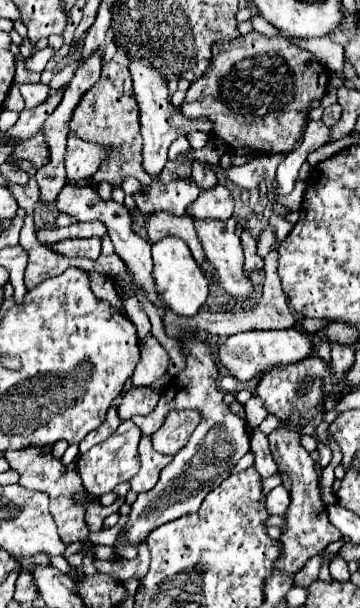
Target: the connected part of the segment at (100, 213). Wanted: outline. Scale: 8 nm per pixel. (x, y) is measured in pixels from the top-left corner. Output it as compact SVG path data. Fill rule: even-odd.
M66 183L62 187L62 213L74 217L76 221L100 221L106 225L108 229L108 235L114 243L114 249L116 253L122 257L122 261L126 263L130 275L134 277L136 285L140 285L146 293L148 293L148 299L152 299L160 309L166 307L164 303L160 303L158 299L158 293L154 289L154 279L152 279L152 257L150 257L150 243L146 239L142 239L140 235L134 233L132 229L132 219L130 219L130 211L126 209L126 205L122 203L116 203L116 201L104 201L100 199L98 191L94 185L90 183Z

